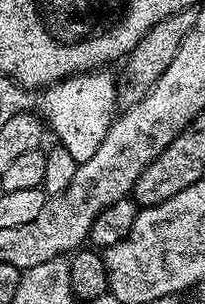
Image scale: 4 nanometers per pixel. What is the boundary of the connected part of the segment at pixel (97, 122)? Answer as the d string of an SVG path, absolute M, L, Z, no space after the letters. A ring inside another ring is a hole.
M106 69L89 70L85 74L75 74L64 82L56 82L42 91L38 109L45 119L46 125L56 134L58 145L69 148L69 156L75 162L84 162L97 152L101 140L105 140L105 132L116 117L115 98L117 102L117 78Z

